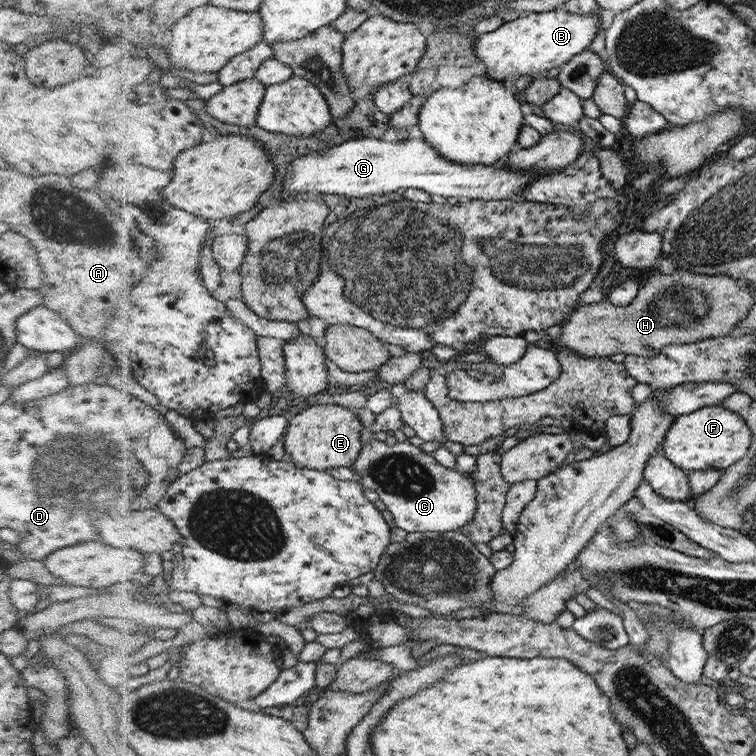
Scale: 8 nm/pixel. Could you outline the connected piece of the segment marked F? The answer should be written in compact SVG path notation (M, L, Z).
M722 405L707 406L694 412L680 415L664 437L662 452L676 466L686 471L724 470L742 460L750 451L751 429L742 416Z

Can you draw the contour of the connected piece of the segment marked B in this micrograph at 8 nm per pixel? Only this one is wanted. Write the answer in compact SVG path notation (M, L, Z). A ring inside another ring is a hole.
M559 7L548 12L536 12L507 19L498 29L478 36L474 52L480 62L486 64L489 78L504 82L508 76L530 76L547 73L564 65L577 54L590 48L599 32L601 15L572 13Z

